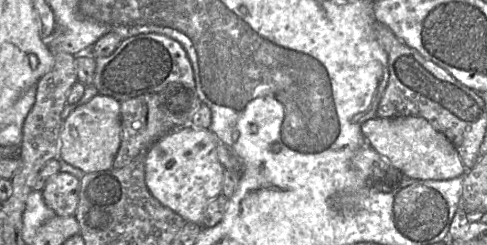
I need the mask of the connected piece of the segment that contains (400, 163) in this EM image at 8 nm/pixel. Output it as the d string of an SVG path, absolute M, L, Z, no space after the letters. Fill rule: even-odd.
M374 117L362 125L369 145L404 177L417 180L448 180L467 171L454 145L421 117Z

